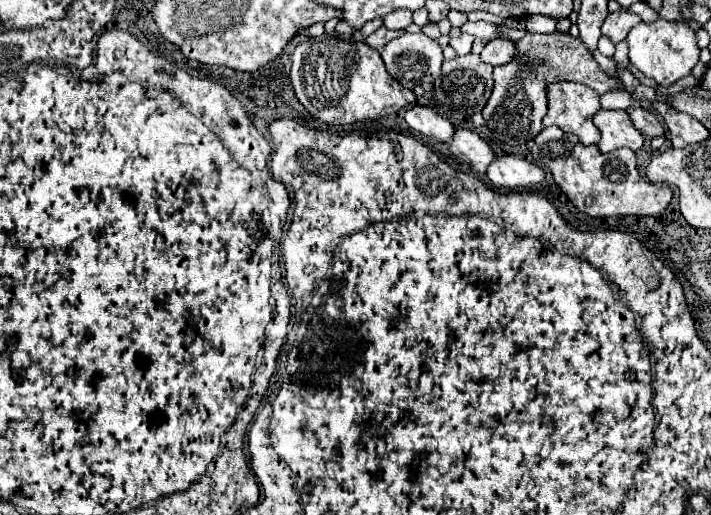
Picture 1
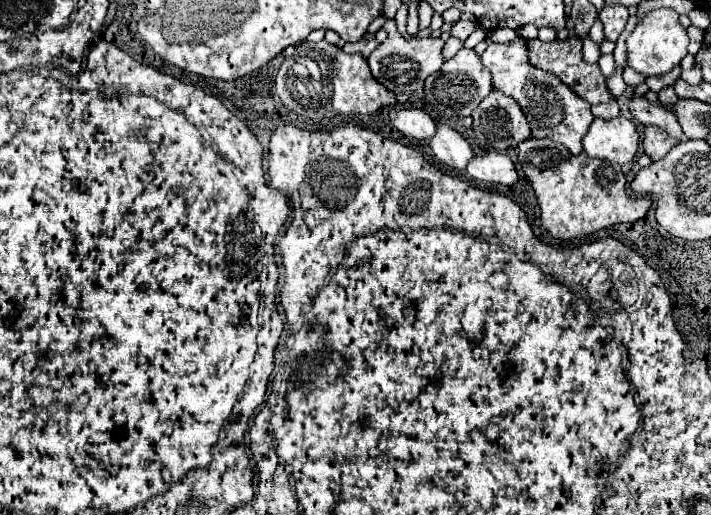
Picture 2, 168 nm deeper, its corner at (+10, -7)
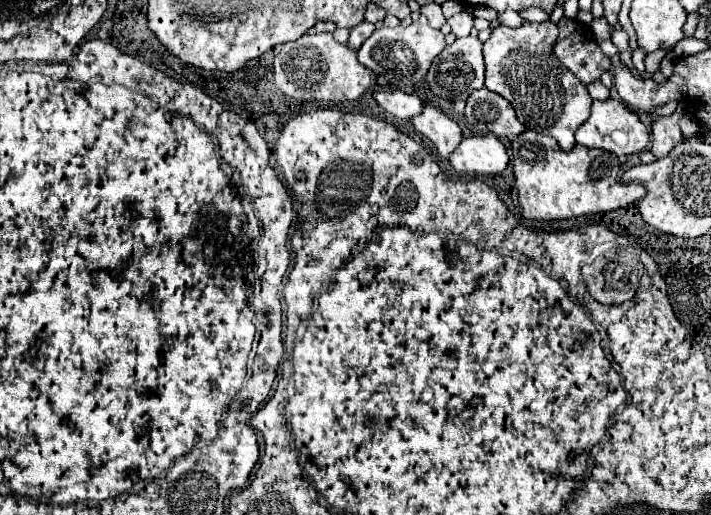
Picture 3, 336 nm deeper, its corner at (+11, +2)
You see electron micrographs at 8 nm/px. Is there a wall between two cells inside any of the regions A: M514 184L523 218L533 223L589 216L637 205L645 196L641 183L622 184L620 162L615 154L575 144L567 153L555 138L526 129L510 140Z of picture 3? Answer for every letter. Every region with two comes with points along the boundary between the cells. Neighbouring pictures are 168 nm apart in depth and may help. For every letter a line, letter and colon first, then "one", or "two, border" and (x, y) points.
A: one

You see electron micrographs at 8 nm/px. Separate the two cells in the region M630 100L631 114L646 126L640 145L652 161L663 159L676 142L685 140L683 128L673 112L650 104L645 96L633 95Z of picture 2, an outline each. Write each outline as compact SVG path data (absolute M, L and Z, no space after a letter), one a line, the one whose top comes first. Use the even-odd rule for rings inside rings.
M633 95L630 100L630 112L642 125L662 128L676 142L685 140L683 128L673 112L663 106L650 104L645 96Z
M645 127L644 139L640 141L644 153L648 154L652 161L663 159L675 144L675 139L671 139L659 127Z

